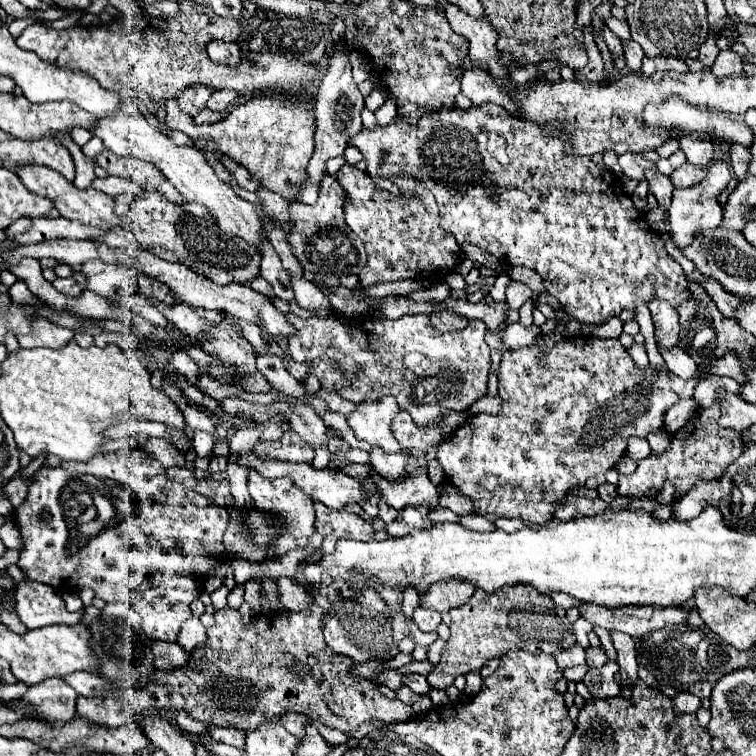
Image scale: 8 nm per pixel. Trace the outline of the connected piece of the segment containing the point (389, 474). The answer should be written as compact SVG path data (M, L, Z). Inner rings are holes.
M374 447L372 453L370 453L370 461L372 461L374 469L386 479L402 479L410 471L408 455L404 451L390 455L390 453L382 451L380 447Z

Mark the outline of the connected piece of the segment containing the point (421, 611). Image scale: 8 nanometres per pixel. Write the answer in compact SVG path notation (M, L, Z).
M418 607L414 609L414 621L418 623L418 627L424 631L424 633L430 633L430 631L436 631L436 627L442 623L442 615L438 611L432 611L432 609L424 609L424 607Z

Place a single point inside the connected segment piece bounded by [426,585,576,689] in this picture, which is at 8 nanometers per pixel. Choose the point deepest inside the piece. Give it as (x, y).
(517, 617)

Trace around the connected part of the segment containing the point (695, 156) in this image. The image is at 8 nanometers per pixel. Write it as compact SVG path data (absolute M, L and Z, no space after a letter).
M690 133L680 139L680 149L684 151L688 163L708 167L714 159L714 137L704 133Z

